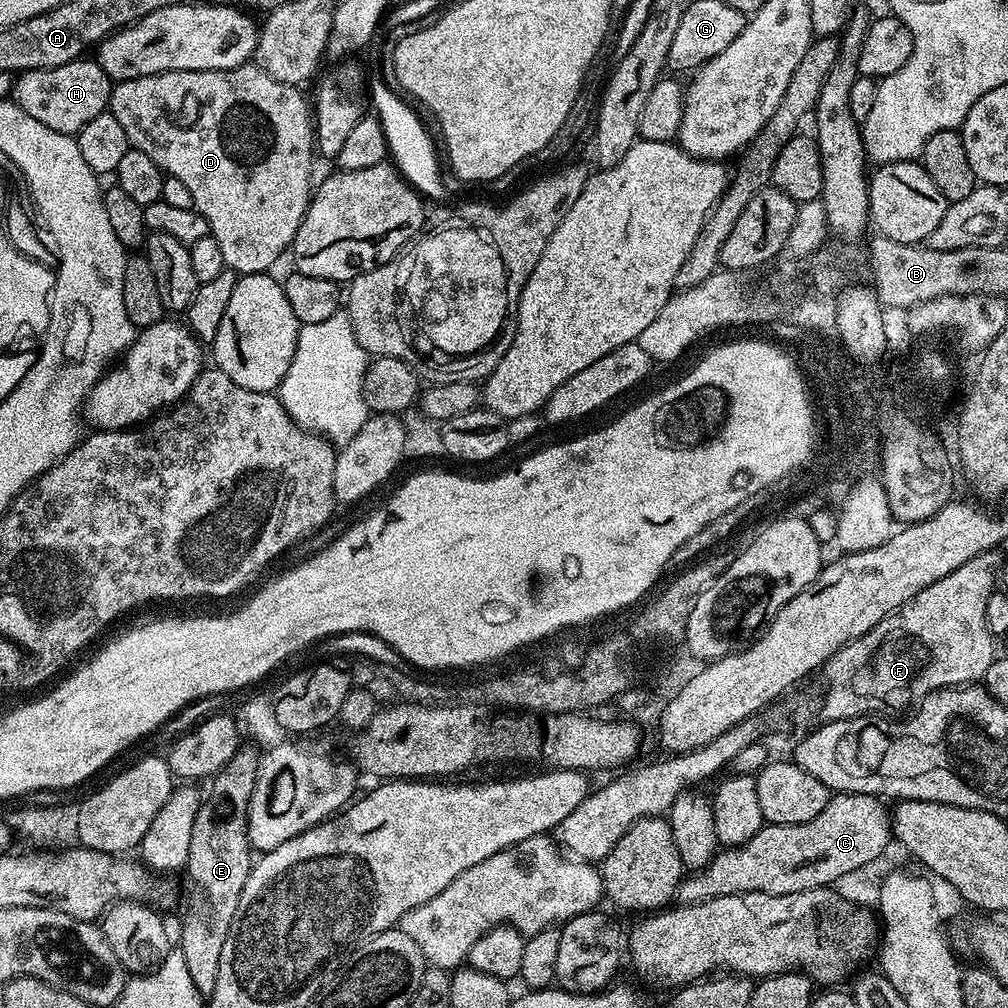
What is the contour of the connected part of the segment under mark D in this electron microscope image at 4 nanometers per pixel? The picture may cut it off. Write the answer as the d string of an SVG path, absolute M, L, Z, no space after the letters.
M249 62L241 68L230 70L182 70L181 72L163 72L146 78L121 80L112 89L112 102L110 111L122 130L126 130L126 138L131 147L142 150L154 158L160 171L165 176L178 178L178 182L185 184L194 197L194 208L206 218L208 231L216 239L222 250L225 269L237 274L249 276L255 272L268 272L271 264L280 255L287 253L292 246L292 240L298 234L298 226L304 220L308 209L308 201L312 199L314 180L312 184L312 156L314 157L314 116L310 111L310 100L303 96L301 89L294 84L283 84L270 74L266 74L255 63Z

